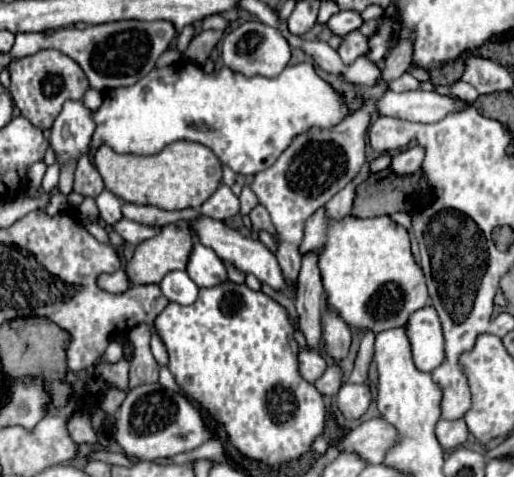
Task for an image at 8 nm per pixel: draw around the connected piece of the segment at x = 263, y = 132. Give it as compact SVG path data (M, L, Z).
M178 61L176 65L170 65L170 67L162 67L162 69L152 69L142 81L138 81L138 85L130 85L130 87L122 87L122 89L112 89L104 95L104 103L102 107L94 113L94 121L96 121L96 131L94 131L94 137L92 137L92 147L100 147L102 143L110 145L116 153L134 153L134 155L154 155L158 151L162 151L168 143L174 143L174 141L180 141L180 139L186 139L186 141L196 141L196 143L202 143L206 145L208 149L214 151L214 155L224 163L228 165L232 171L240 173L240 175L256 175L264 169L268 169L278 157L280 153L290 145L290 141L298 135L298 133L304 133L306 129L310 127L330 127L330 125L336 125L338 121L342 121L342 117L346 117L346 107L344 103L340 101L338 93L326 83L322 81L316 71L314 71L314 65L312 63L300 63L300 65L292 65L292 67L286 67L278 77L252 77L252 79L246 79L246 77L238 77L238 73L230 73L230 69L222 67L220 71L214 71L210 75L206 75L198 65L190 63L190 61Z

